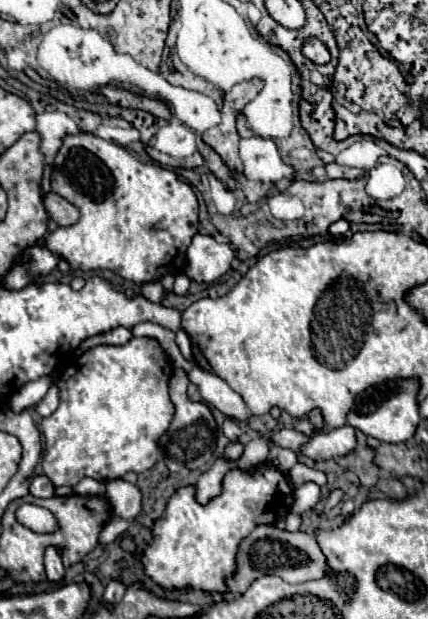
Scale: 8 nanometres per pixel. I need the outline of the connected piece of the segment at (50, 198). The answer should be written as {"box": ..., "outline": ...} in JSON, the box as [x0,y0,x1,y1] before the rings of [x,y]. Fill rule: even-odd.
{"box":[43,192,79,226],"outline":[[[51,192],[43,198],[43,202],[51,220],[55,220],[59,226],[73,226],[79,220],[79,208],[71,206],[71,202],[61,198],[59,194]]]}

